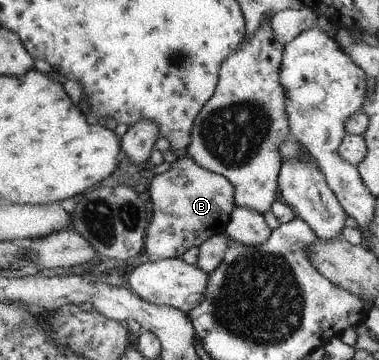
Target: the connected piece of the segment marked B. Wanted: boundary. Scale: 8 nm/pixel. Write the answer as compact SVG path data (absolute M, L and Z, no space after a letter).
M180 156L171 164L170 170L155 176L151 182L149 196L152 204L152 218L144 238L145 252L148 258L157 262L163 259L181 259L191 247L202 245L210 236L226 230L234 204L234 186L224 176L209 172L190 158Z

